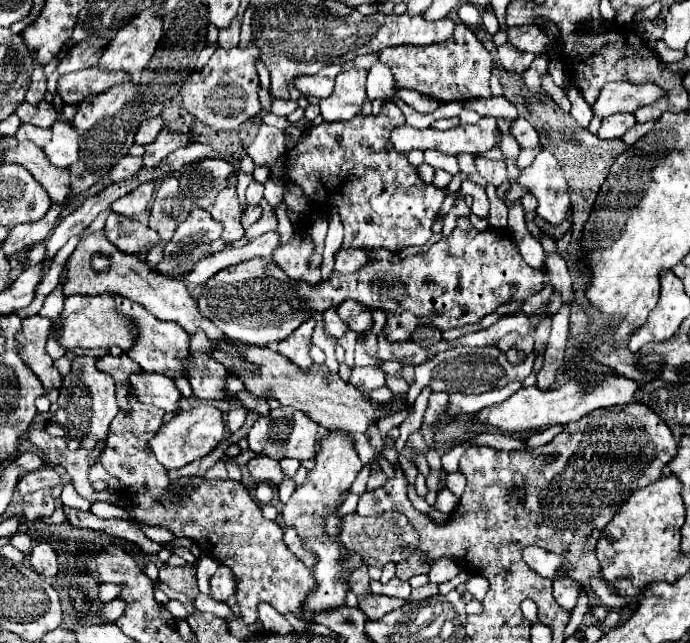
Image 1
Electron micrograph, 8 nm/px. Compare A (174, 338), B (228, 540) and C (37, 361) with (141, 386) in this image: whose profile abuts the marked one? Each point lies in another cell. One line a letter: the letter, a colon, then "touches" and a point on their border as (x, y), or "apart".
A: touches (158, 373)
B: touches (146, 403)
C: apart

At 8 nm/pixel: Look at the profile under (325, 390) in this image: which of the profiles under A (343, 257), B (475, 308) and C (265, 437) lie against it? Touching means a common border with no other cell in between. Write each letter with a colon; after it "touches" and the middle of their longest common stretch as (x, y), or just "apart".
A: apart
B: touches (253, 344)
C: touches (301, 413)

